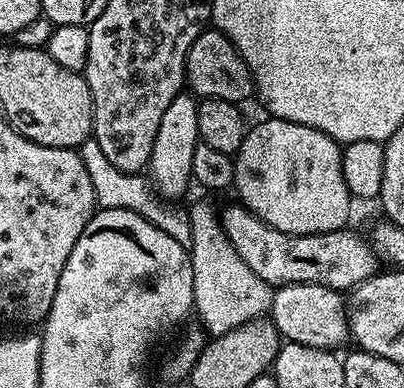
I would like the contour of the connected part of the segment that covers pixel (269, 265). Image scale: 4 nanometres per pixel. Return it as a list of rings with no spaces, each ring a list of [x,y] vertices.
[[[233,203],[220,212],[224,234],[244,264],[271,286],[322,284],[326,288],[349,290],[379,271],[380,264],[373,249],[350,230],[293,236],[264,223],[241,203]]]

